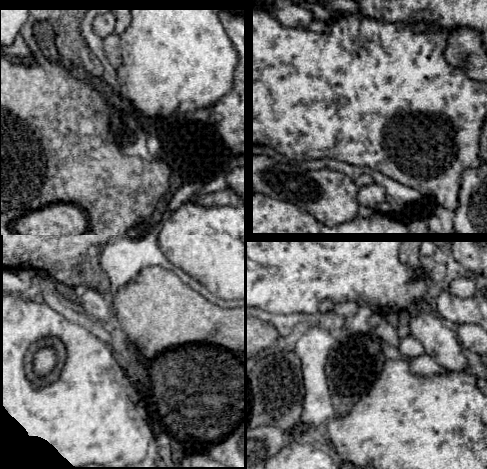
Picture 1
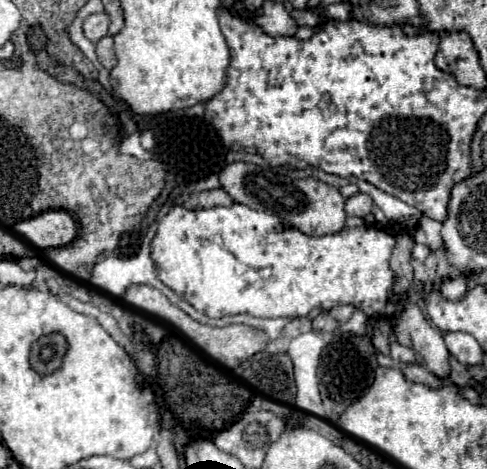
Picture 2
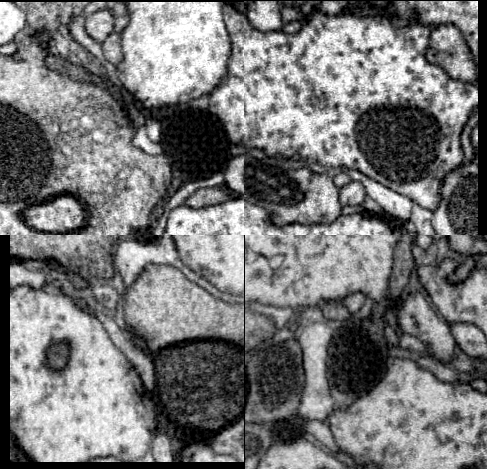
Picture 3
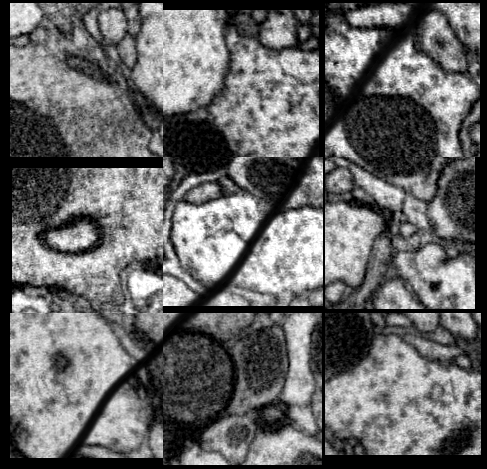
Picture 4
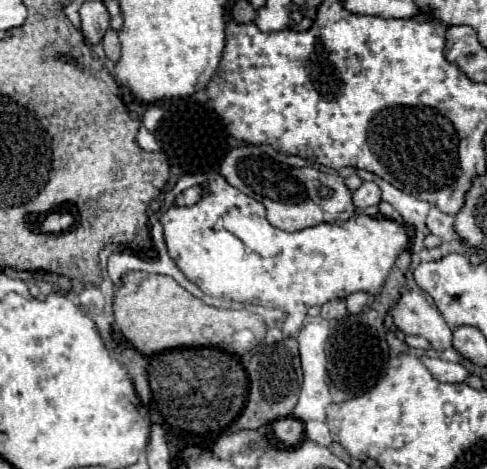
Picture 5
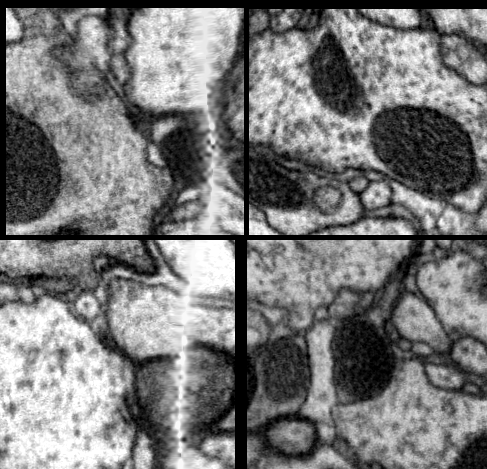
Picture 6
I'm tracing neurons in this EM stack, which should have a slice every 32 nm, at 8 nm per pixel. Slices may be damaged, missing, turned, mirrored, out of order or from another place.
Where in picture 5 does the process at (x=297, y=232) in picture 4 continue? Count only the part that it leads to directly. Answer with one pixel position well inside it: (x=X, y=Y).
(x=225, y=243)

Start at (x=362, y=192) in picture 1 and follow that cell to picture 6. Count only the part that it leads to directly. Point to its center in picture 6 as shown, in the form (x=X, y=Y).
(x=379, y=195)

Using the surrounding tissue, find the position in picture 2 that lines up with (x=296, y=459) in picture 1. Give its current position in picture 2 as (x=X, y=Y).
(x=298, y=444)

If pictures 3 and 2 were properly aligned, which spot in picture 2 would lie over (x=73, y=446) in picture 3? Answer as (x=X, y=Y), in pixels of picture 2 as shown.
(x=63, y=445)

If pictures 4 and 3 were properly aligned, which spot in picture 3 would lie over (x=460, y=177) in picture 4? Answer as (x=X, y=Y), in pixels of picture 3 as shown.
(x=466, y=186)

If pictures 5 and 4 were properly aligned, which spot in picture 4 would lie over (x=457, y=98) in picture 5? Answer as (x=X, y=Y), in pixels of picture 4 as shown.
(x=433, y=87)

